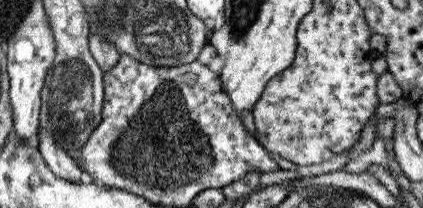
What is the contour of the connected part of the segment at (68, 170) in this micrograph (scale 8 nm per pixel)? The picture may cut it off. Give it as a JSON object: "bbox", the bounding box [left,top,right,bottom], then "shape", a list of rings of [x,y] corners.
{"bbox":[37,127,83,182],"shape":[[[40,127],[37,138],[39,138],[37,149],[43,156],[47,167],[55,175],[70,182],[82,181],[83,170],[76,164],[75,158],[59,145],[59,142],[52,133]]]}

